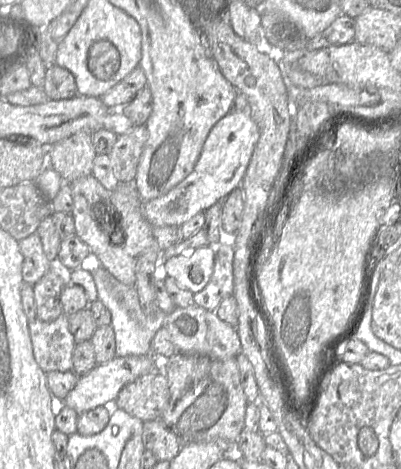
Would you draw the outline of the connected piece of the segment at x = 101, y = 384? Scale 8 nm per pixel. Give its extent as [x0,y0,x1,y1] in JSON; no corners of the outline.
[63,354,160,414]

